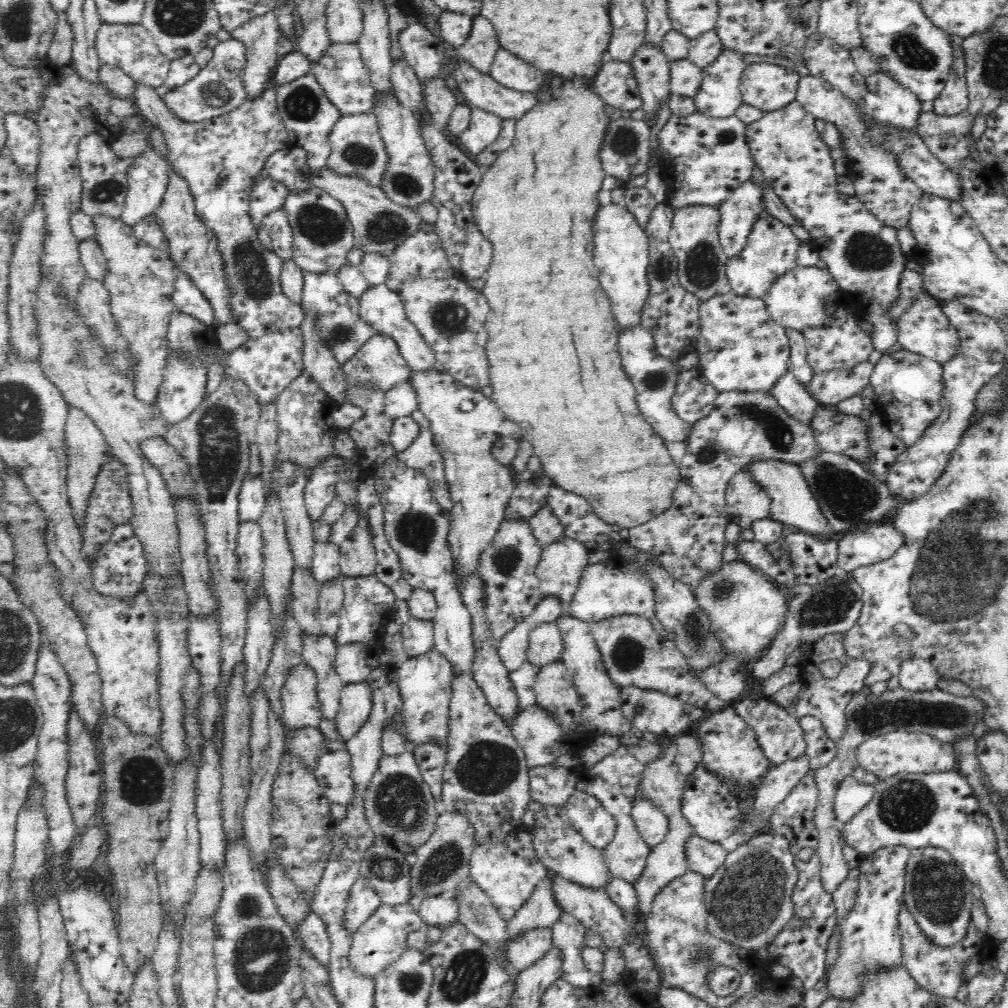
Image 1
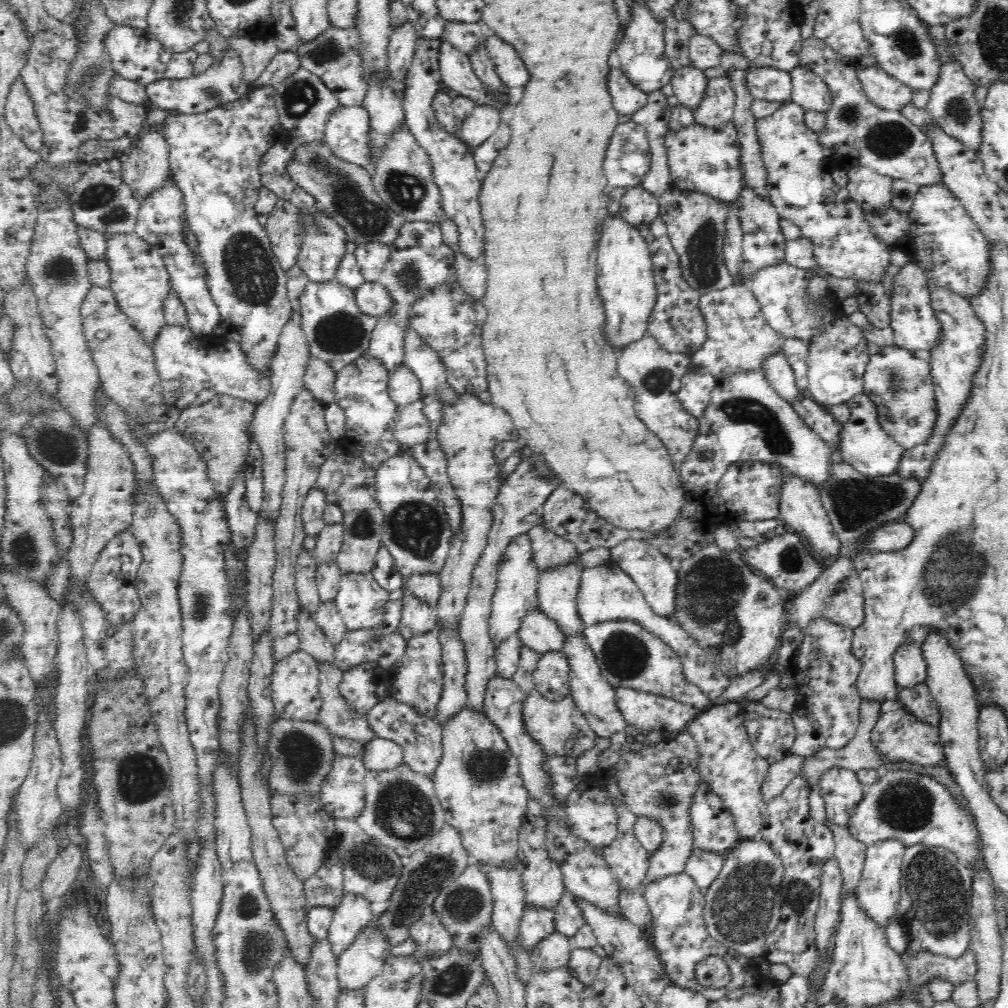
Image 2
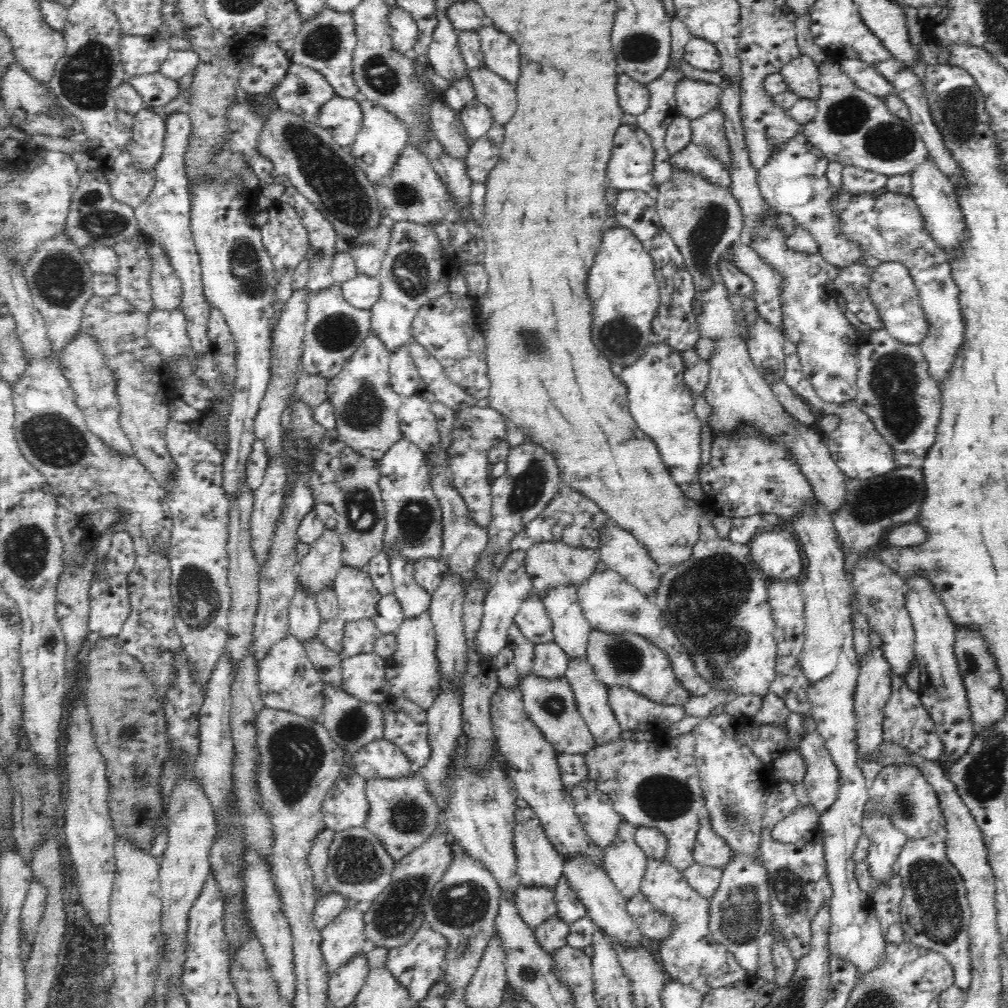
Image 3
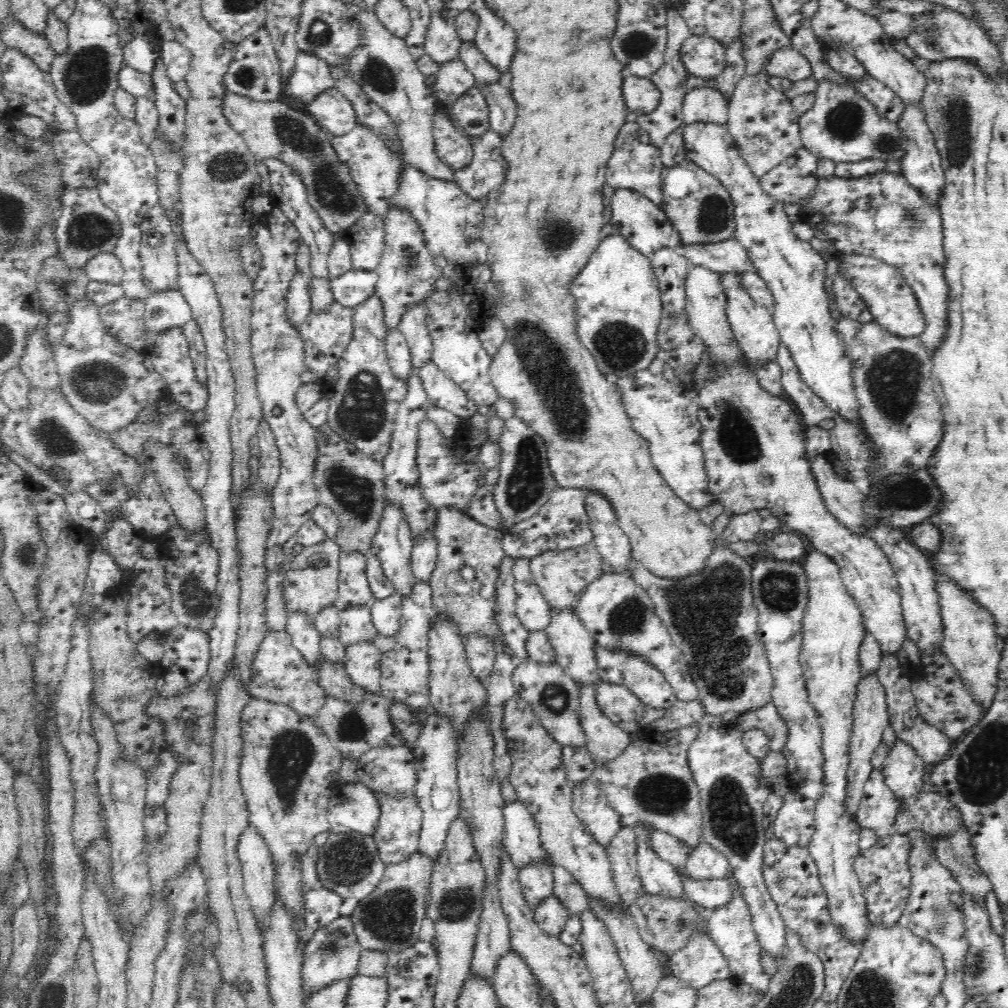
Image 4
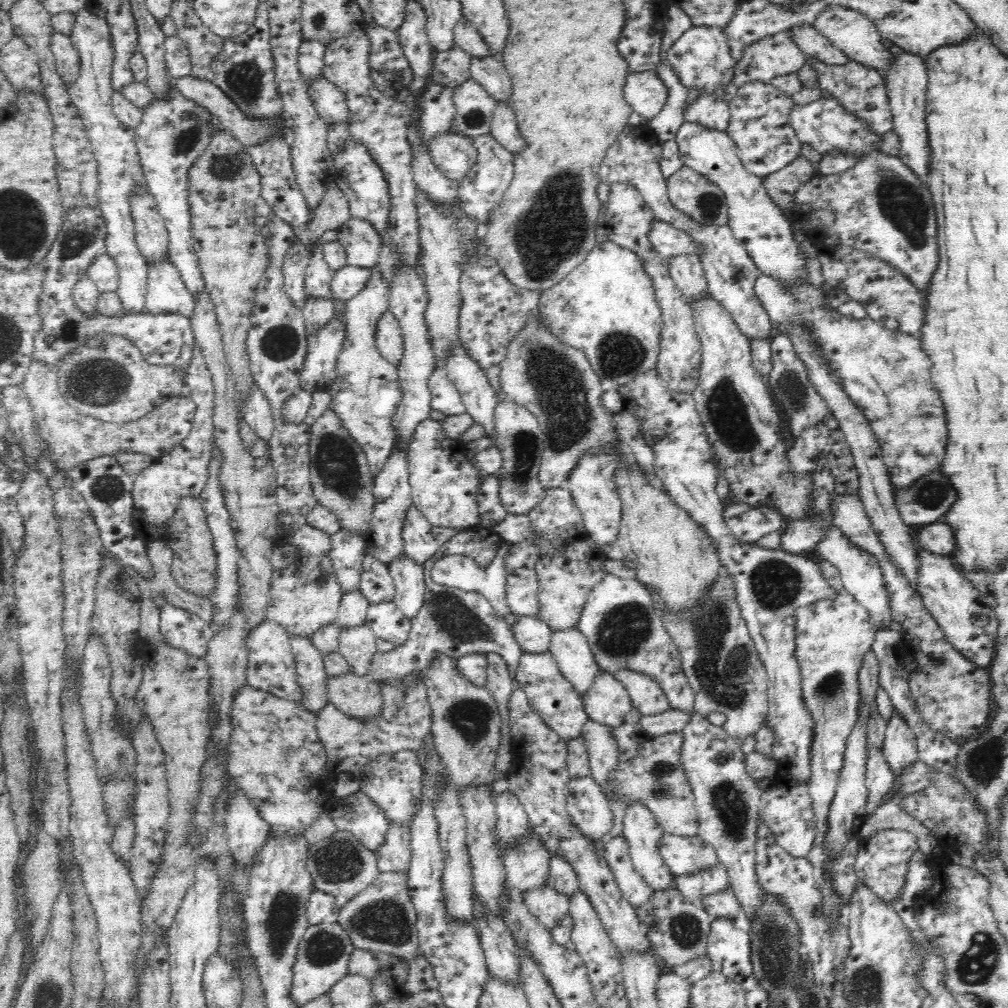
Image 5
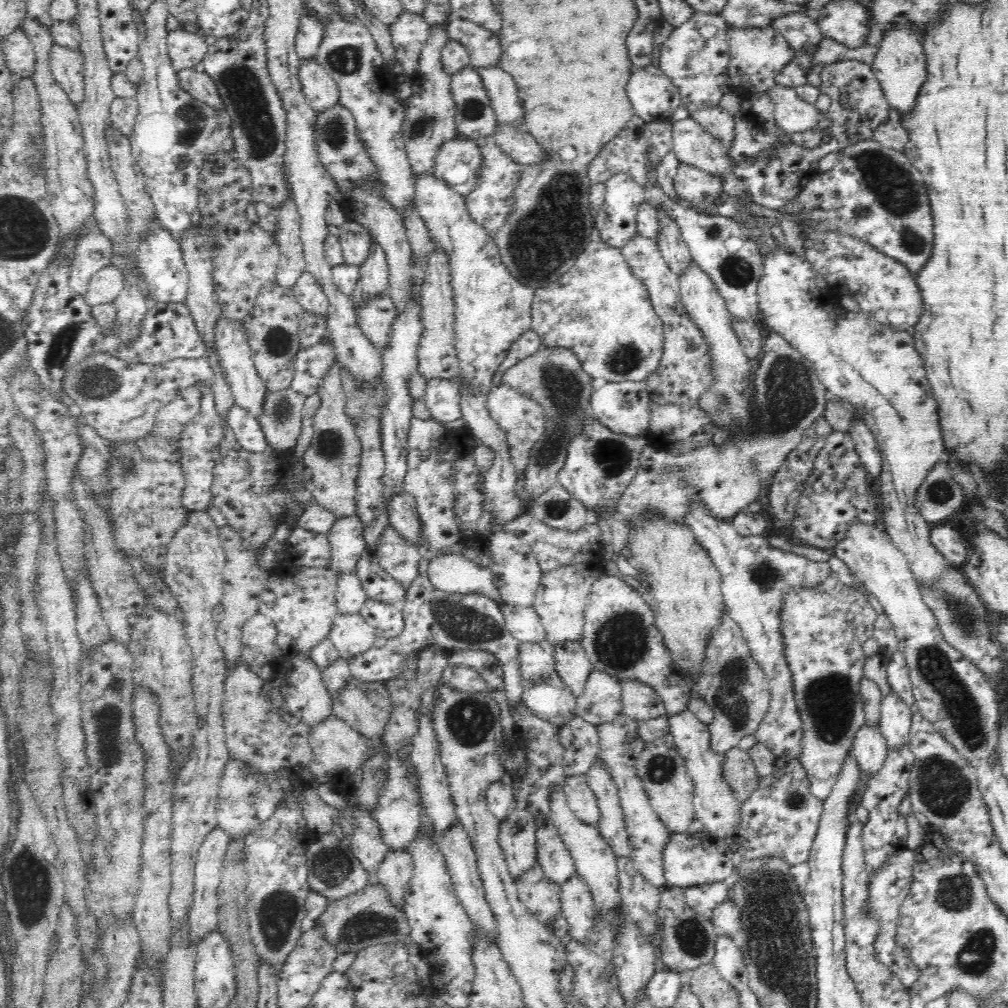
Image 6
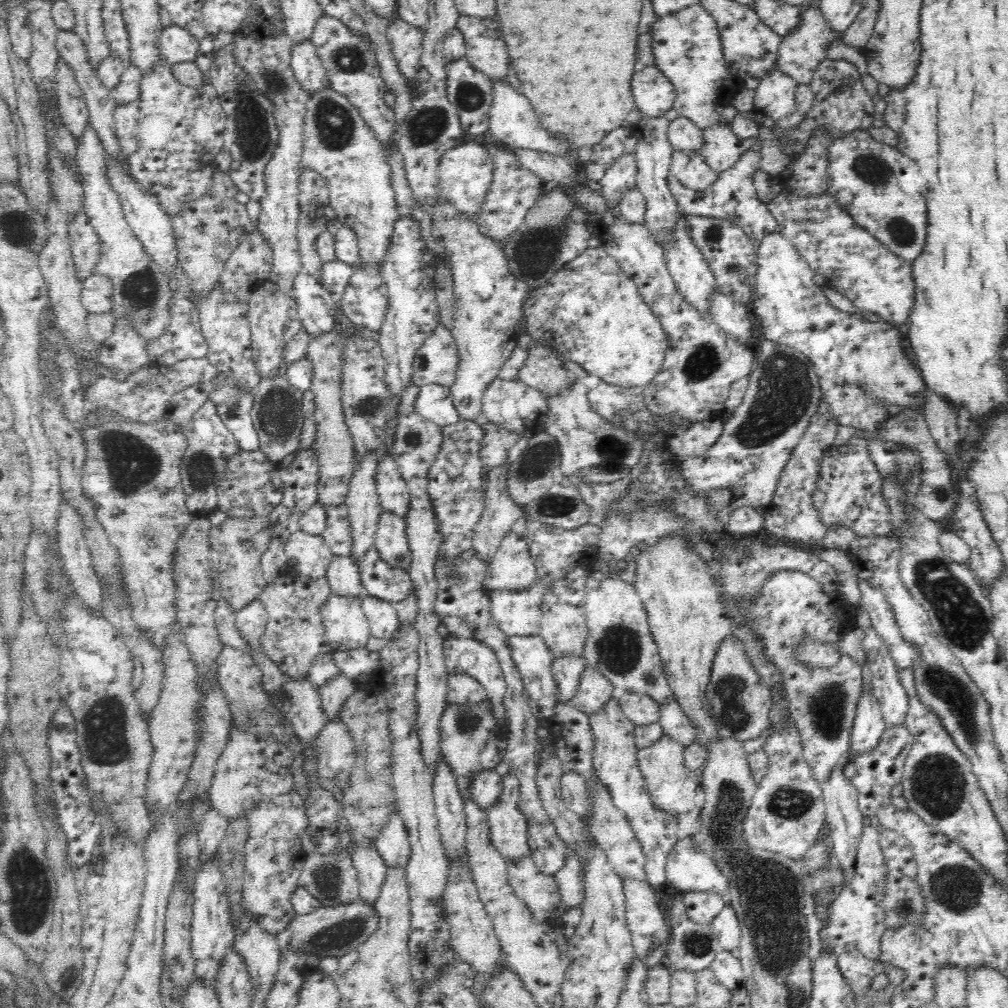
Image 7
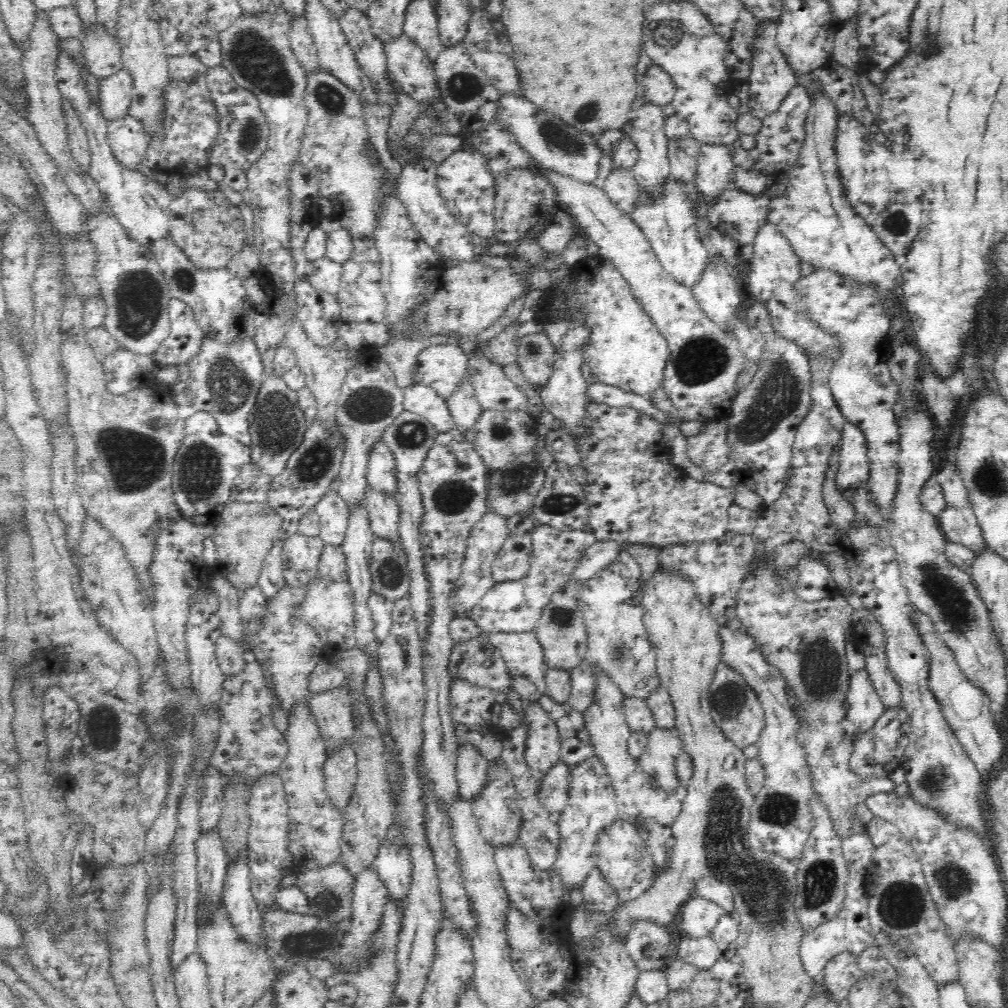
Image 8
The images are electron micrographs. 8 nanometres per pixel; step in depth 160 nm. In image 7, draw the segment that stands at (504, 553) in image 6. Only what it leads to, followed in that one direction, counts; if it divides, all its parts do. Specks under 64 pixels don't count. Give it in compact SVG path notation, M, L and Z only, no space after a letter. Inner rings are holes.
M526 516L519 518L502 538L500 546L489 562L486 576L483 584L489 591L509 590L509 591L525 591L536 582L537 566L535 558L529 553L529 544L526 530Z

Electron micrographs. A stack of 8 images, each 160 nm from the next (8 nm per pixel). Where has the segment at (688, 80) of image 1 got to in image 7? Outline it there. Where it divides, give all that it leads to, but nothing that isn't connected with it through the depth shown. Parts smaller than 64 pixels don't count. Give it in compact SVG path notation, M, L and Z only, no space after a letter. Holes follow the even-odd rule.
M715 125L703 131L704 150L701 156L710 169L722 173L732 169L741 155L750 149L757 148L760 138L741 141L730 128Z

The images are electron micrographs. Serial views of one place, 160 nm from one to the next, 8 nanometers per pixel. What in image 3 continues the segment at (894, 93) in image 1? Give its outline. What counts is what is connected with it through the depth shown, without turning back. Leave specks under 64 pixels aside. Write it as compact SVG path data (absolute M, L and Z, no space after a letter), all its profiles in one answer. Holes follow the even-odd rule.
M843 57L839 63L841 69L862 90L880 97L882 100L889 94L895 93L893 92L893 86L867 62Z

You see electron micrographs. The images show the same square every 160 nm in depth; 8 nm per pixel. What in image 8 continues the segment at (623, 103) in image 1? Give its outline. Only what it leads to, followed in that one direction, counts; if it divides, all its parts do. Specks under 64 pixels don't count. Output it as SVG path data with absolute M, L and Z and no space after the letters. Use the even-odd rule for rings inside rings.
M652 65L638 80L644 103L663 108L673 101L676 92L674 79L662 67Z

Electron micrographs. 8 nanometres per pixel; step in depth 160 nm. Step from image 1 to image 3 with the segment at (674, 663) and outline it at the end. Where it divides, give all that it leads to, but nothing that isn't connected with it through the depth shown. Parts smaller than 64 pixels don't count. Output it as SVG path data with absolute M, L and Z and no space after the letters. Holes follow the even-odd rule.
M592 629L587 644L587 660L596 677L609 687L628 687L658 704L683 705L692 698L674 675L666 654L640 635L624 633L620 636Z

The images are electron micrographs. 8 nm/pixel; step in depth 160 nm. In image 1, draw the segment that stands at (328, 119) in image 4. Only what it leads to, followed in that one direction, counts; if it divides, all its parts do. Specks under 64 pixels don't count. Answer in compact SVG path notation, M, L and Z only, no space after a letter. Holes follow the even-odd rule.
M373 111L341 116L330 131L329 144L331 154L326 166L330 170L345 176L362 176L371 186L382 188L382 178L390 157L379 134L377 116Z

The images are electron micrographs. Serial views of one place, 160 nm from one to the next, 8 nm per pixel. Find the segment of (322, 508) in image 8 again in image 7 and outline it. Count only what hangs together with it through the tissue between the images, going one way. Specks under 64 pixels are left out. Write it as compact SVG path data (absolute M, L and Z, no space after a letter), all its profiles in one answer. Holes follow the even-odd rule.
M323 505L327 512L327 525L322 532L326 544L334 555L351 556L352 535L348 507Z

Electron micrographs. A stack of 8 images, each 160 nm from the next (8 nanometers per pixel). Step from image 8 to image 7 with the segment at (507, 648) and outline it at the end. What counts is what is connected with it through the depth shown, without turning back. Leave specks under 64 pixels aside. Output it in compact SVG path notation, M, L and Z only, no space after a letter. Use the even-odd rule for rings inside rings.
M509 636L507 645L511 648L510 655L514 665L518 667L524 688L529 697L529 705L536 718L550 718L554 716L555 704L560 703L557 697L557 686L553 677L551 666L555 660L554 655L539 636Z

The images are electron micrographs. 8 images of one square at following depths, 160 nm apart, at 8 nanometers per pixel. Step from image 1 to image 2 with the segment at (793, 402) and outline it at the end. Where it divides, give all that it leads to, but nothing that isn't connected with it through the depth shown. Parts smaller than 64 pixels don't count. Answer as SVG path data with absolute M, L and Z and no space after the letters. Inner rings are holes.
M783 351L770 353L762 361L762 368L769 384L788 403L805 395L798 389L793 368Z

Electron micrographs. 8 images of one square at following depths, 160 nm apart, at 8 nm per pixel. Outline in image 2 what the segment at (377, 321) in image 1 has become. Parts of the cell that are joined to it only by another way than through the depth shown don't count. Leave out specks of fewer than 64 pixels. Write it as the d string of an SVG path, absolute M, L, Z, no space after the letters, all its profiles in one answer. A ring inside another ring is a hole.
M366 281L354 290L354 296L360 310L366 316L385 315L393 307L393 300L386 287L380 281ZM406 328L404 364L421 382L422 398L452 404L459 395L448 385L447 372L438 353L432 350L412 328Z

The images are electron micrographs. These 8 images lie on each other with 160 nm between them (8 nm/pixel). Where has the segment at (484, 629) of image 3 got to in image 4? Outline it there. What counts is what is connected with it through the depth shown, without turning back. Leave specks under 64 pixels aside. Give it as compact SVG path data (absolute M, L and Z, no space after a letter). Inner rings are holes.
M471 635L464 643L472 675L485 684L495 664L497 646L492 639L482 635Z

